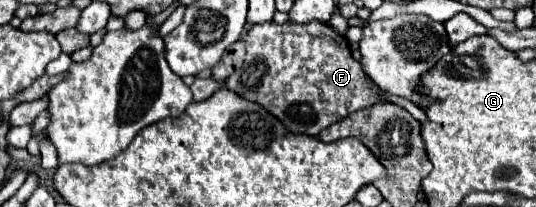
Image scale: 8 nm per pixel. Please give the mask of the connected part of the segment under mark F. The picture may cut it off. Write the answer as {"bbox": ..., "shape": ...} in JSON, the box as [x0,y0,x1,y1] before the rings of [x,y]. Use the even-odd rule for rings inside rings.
{"bbox":[226,22,380,136],"shape":[[[324,22],[254,24],[246,34],[244,64],[238,72],[234,72],[226,80],[226,88],[250,102],[262,104],[262,108],[268,110],[270,114],[274,114],[274,118],[278,118],[288,128],[290,134],[306,134],[306,136],[318,136],[324,128],[332,126],[334,122],[340,122],[354,110],[380,102],[380,98],[376,94],[378,86],[364,78],[362,64],[352,58],[348,40],[344,36],[340,36],[338,32],[334,32]]]}

